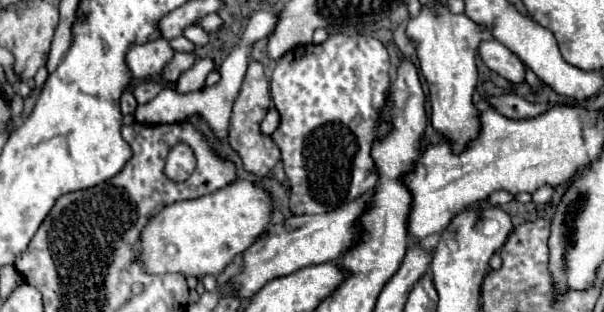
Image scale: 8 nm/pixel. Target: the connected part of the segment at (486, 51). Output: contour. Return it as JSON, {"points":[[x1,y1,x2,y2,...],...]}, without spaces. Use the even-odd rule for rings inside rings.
{"points":[[489,39,489,41,481,41,479,43,479,55,483,59,483,63,499,73,501,77,505,77,507,81,511,83,519,83,523,81,525,77,525,67,523,63,519,61,517,55,513,55,505,45,501,45,499,41,495,39]]}

